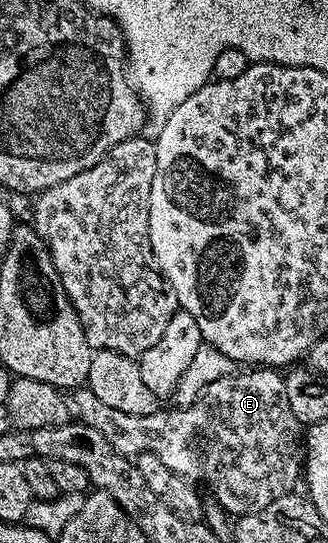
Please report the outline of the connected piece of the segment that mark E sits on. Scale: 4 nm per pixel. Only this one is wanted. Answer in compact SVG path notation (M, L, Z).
M254 366L249 370L235 371L233 376L216 378L212 386L202 391L195 404L174 406L171 412L159 410L147 416L124 414L124 410L112 410L112 406L100 402L89 386L73 389L68 403L71 413L81 423L92 426L92 430L100 430L100 434L120 450L120 454L131 458L145 452L156 454L160 462L164 462L164 466L177 476L191 482L203 480L207 490L218 499L219 506L226 512L234 512L235 517L264 510L264 506L272 506L276 498L293 493L294 483L297 480L299 483L304 468L304 452L300 447L304 428L298 423L296 414L292 414L292 406L288 406L285 375L273 368Z

